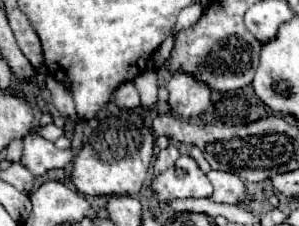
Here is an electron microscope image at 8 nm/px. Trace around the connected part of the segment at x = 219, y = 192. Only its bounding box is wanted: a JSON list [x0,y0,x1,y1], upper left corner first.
[207,171,249,205]

